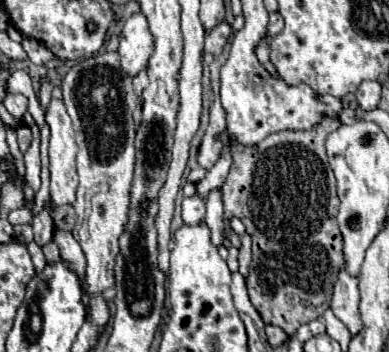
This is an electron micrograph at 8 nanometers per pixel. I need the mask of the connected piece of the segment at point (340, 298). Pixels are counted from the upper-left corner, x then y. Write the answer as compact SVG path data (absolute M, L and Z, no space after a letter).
M346 270L338 274L332 312L350 330L350 336L356 336L362 330L362 320L358 316L358 280L354 280Z

